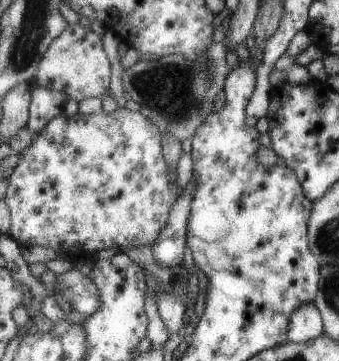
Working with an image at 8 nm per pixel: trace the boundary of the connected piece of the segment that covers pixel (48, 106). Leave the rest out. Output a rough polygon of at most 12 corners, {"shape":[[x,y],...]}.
{"shape":[[33,82],[28,128],[37,134],[58,115],[78,112],[66,93]]}

